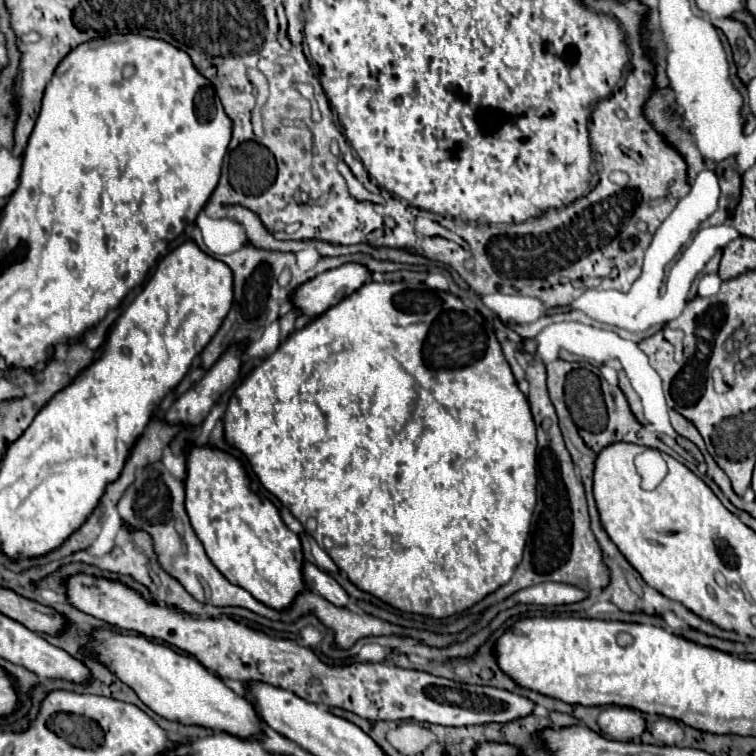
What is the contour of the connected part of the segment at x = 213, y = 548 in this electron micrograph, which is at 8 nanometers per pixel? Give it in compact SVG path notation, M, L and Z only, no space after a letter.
M194 446L186 458L186 510L192 528L212 564L226 580L248 590L258 602L286 610L306 590L302 578L304 554L300 538L286 528L276 506L250 492L244 466L230 454Z

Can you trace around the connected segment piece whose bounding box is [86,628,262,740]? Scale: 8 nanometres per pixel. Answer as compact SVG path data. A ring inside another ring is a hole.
M104 628L92 632L92 644L86 652L96 652L98 660L110 664L110 668L114 668L114 672L118 672L130 688L134 688L138 698L162 718L188 726L204 726L216 732L228 732L242 740L262 734L262 718L254 704L232 692L216 674L206 670L192 656L178 654L164 644L146 640L144 636L122 636Z

